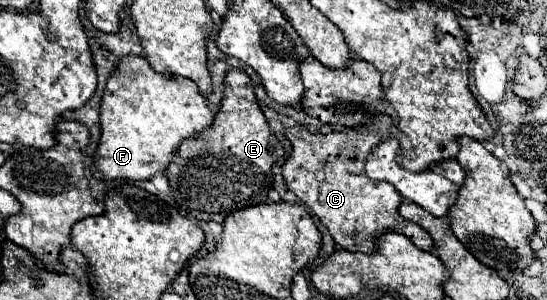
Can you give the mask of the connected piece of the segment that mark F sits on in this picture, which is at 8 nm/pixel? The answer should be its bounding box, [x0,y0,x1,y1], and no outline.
[96,55,214,181]

